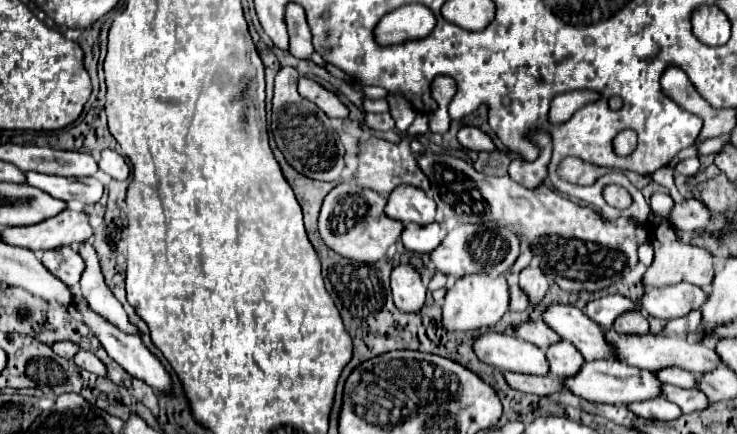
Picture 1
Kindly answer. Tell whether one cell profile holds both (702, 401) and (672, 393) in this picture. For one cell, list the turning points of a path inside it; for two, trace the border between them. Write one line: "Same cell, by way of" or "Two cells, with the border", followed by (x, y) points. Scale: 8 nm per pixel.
Same cell, by way of (688, 405)

